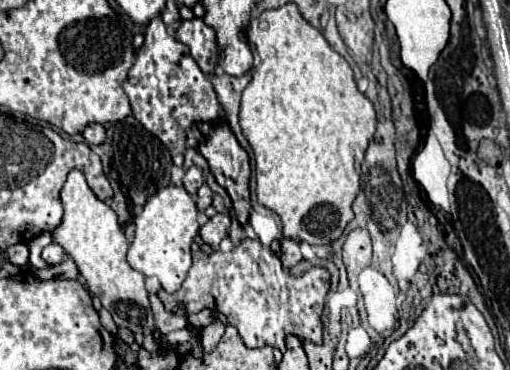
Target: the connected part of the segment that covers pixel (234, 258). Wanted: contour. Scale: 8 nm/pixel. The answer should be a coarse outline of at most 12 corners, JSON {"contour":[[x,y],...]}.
{"contour":[[259,239],[193,251],[177,315],[213,307],[247,347],[323,343],[331,275]]}

